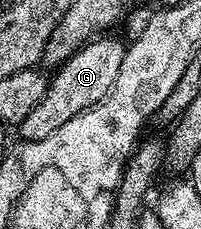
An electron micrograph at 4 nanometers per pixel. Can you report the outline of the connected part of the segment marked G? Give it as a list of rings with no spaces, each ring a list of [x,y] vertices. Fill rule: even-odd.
[[[103,34],[89,40],[83,48],[78,49],[72,58],[68,58],[57,69],[58,72],[49,81],[44,98],[36,105],[36,110],[24,118],[20,126],[22,140],[39,140],[48,138],[55,130],[60,130],[64,122],[72,122],[84,110],[96,106],[112,90],[112,82],[116,82],[116,74],[120,74],[120,62],[124,62],[127,50],[125,43],[113,40],[113,35]]]

